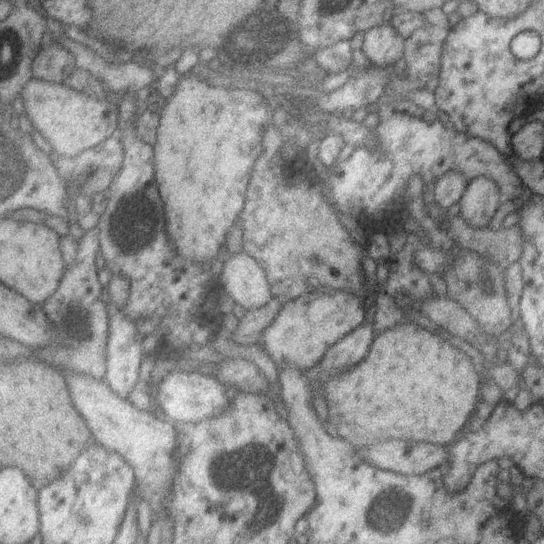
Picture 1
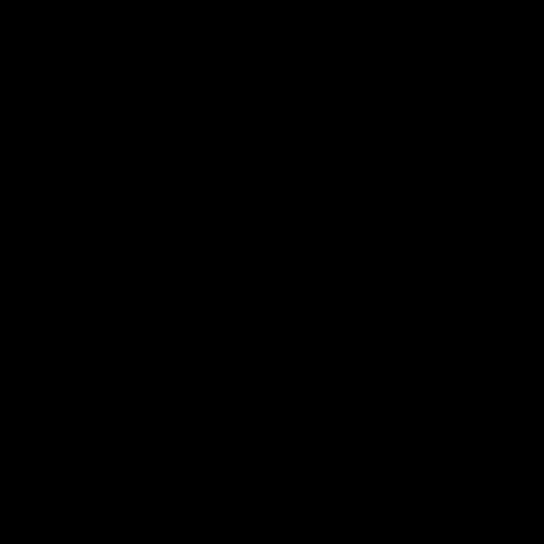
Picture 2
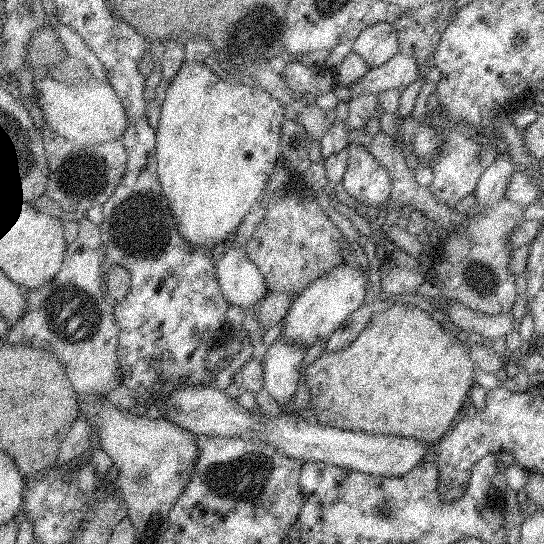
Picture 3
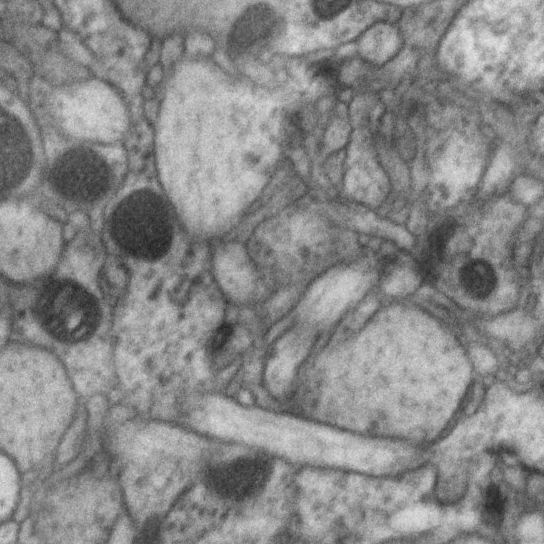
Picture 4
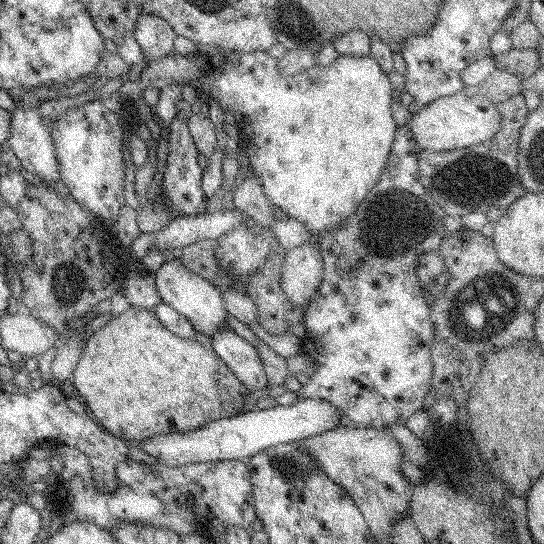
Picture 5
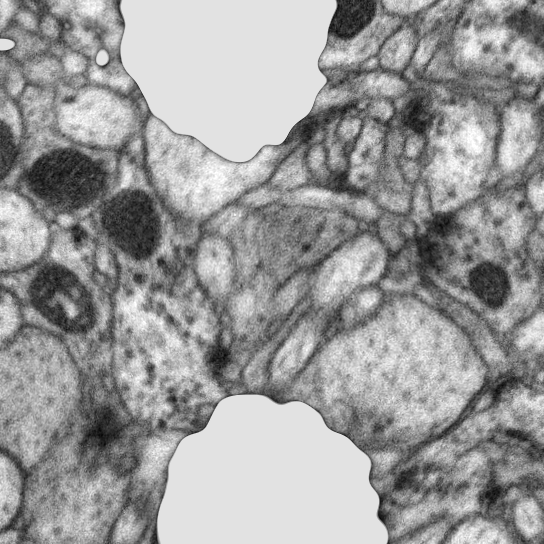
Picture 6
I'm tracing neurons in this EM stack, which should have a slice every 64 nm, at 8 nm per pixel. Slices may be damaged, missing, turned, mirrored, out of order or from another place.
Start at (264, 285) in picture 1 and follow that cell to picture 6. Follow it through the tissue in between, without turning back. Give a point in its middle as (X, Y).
(215, 264)

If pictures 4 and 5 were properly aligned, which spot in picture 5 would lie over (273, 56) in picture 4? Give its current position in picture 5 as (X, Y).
(268, 52)

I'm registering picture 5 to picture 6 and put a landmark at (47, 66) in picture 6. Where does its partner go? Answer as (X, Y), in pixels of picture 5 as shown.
(503, 79)

